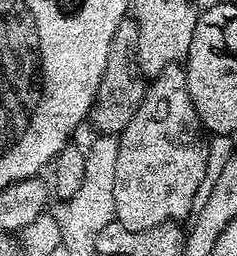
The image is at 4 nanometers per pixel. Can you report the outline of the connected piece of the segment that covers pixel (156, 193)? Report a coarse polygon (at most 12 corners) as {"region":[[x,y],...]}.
{"region":[[184,66],[152,76],[118,138],[124,229],[194,214],[207,132]]}

